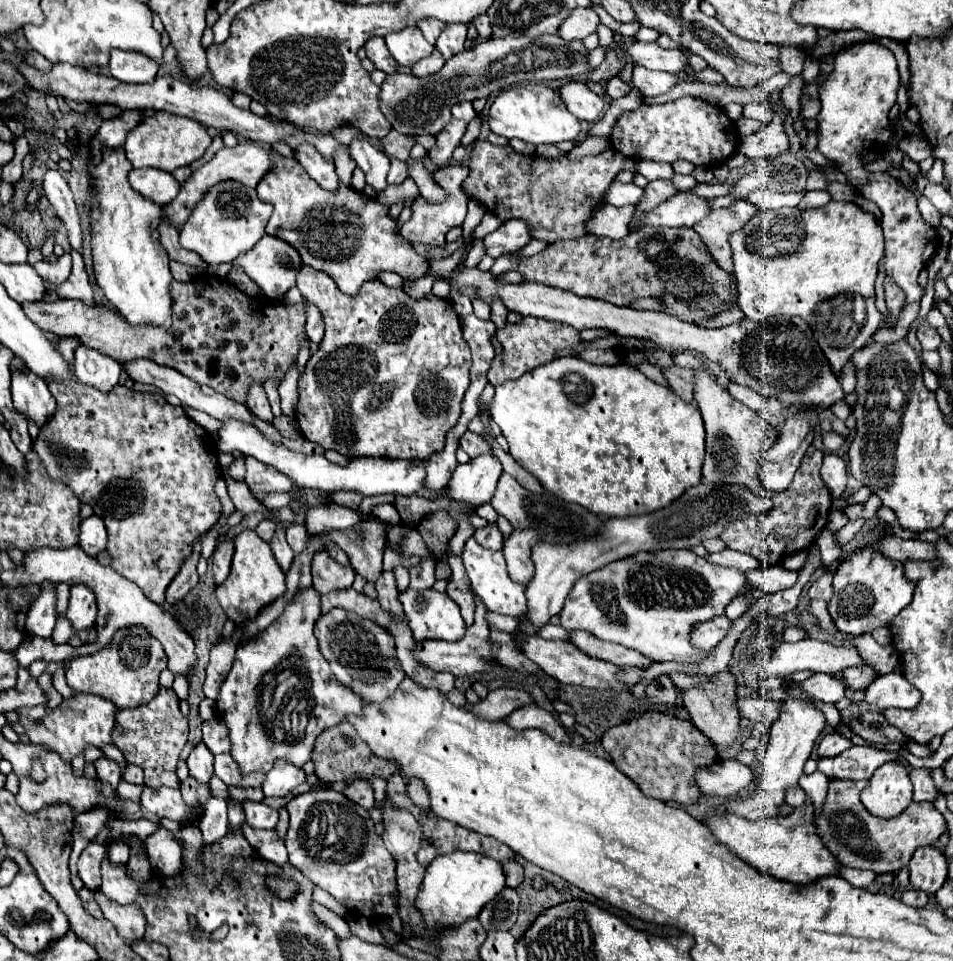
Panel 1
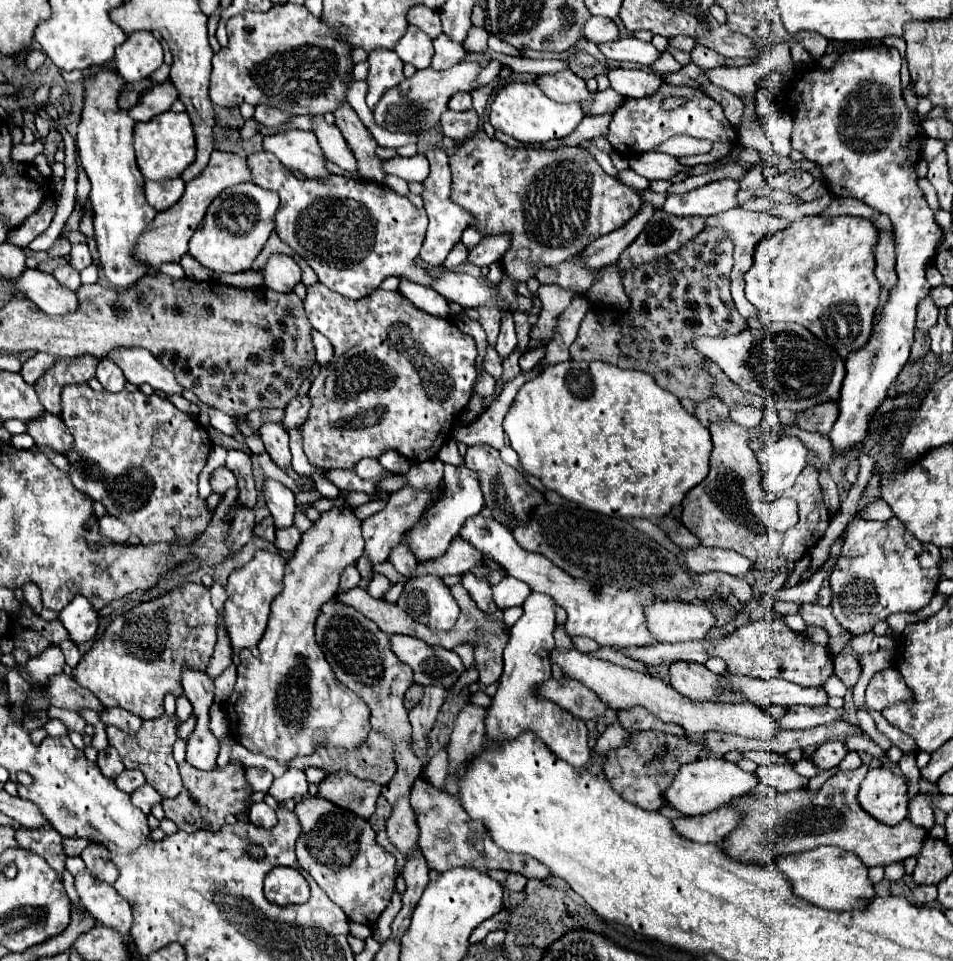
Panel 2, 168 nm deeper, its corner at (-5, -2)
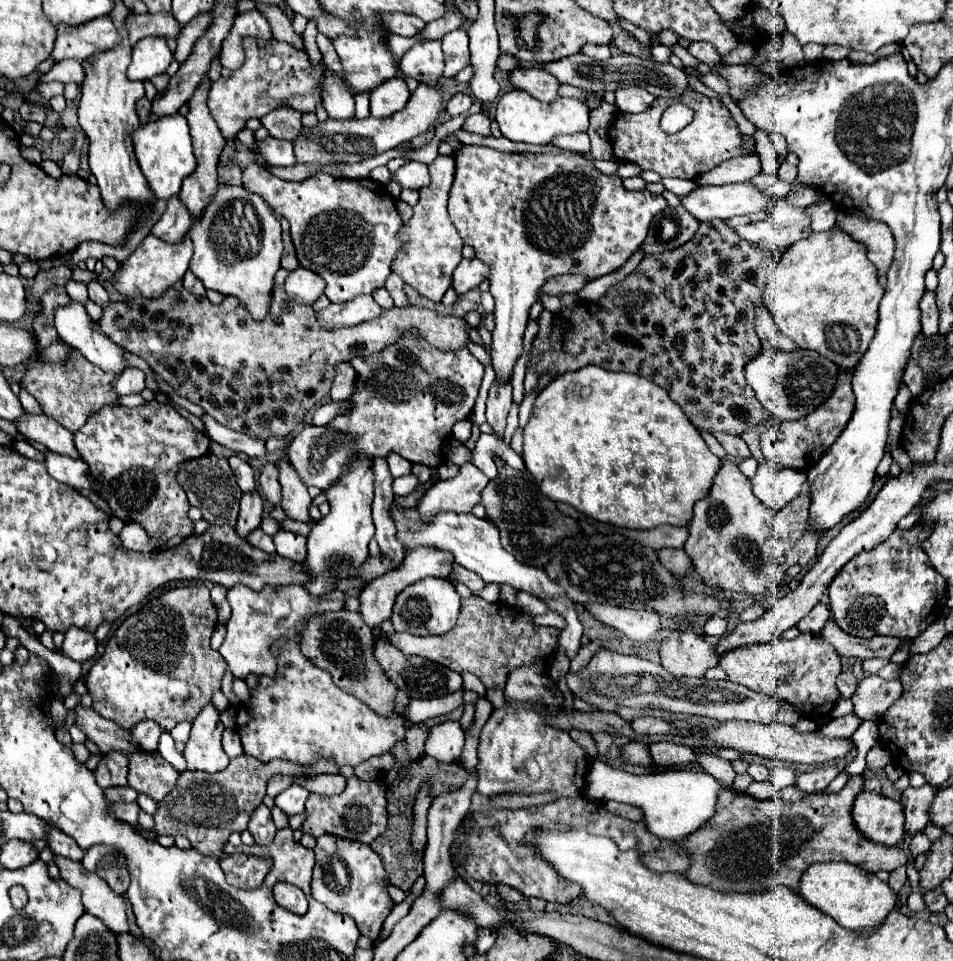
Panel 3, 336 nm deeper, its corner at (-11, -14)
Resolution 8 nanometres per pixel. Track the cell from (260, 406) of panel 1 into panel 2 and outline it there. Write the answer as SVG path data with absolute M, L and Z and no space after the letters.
M264 424L260 428L260 438L266 446L270 460L280 468L286 470L290 466L290 448L288 448L288 432L280 424Z

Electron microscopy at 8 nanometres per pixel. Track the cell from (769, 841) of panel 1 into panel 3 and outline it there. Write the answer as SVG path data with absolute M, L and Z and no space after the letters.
M826 862L808 866L800 878L800 894L808 904L832 916L846 930L880 926L896 904L896 892L886 882L878 880L876 874L848 862Z

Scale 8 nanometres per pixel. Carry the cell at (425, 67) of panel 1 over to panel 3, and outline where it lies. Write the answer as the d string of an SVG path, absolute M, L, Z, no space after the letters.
M454 30L442 38L444 50L444 76L454 78L462 68L470 64L470 50L468 50L468 34L464 30Z

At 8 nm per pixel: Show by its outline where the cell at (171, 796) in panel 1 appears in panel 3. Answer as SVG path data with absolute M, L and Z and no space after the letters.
M120 802L120 804L114 804L112 806L112 812L120 818L120 820L124 820L124 822L128 822L128 824L136 824L138 822L138 814L140 814L140 806L134 802L134 804L126 804L126 802Z

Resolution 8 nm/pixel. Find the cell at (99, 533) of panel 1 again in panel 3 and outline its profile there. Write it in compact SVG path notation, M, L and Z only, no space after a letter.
M126 524L124 530L118 534L122 546L126 550L134 550L134 552L152 552L154 548L162 546L160 540L152 540L144 528L140 528L140 524Z

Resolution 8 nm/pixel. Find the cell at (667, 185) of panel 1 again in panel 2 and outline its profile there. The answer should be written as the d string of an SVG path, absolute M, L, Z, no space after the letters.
M644 204L642 210L632 220L628 220L622 228L618 228L610 234L604 234L598 240L594 240L592 244L588 244L586 250L582 252L586 256L586 268L604 268L608 264L614 264L618 260L618 256L642 232L642 228L650 220L652 212L654 212L654 206Z

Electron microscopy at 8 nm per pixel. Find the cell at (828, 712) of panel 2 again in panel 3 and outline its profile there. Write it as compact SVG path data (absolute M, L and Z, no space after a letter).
M848 714L848 716L842 716L842 718L832 718L828 724L824 724L818 734L822 736L828 736L828 738L842 738L842 740L848 740L856 728L860 726L860 718L856 714Z

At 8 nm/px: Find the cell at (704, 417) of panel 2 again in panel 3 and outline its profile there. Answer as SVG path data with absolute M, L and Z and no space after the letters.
M716 432L714 436L722 444L722 448L726 450L726 454L730 458L736 458L736 456L738 458L748 458L750 456L750 450L740 436L734 436L734 434L728 434L728 432Z

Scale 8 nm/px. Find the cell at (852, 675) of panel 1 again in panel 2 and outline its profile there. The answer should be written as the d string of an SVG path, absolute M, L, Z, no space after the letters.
M838 654L834 658L834 674L844 682L846 688L852 688L858 678L860 678L860 664L856 660L856 656L852 654Z

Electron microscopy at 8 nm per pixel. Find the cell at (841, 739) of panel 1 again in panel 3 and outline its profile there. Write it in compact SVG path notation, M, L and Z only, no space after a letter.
M826 766L826 768L816 768L812 772L802 772L798 774L798 788L804 792L816 792L826 788L836 776L840 774L840 770L836 766Z

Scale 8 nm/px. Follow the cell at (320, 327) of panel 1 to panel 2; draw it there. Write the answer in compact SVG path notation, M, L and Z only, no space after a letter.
M312 332L314 336L314 346L316 346L316 356L318 356L318 364L320 366L324 366L324 364L328 364L330 360L332 360L332 356L334 356L334 350L332 350L332 344L330 344L330 340L326 340L326 336L322 336L320 332Z

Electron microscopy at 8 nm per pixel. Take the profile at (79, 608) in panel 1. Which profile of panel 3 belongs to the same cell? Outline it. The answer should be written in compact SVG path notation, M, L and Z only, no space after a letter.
M72 626L72 628L66 630L62 654L66 654L68 658L72 658L76 662L84 662L84 660L94 658L96 646L98 646L98 642L96 642L92 632L78 628L78 626Z

